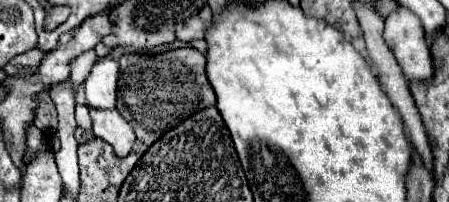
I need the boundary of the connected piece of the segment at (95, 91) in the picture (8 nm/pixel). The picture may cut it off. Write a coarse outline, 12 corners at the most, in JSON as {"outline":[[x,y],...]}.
{"outline":[[101,59],[85,79],[89,107],[115,109],[119,63]]}

